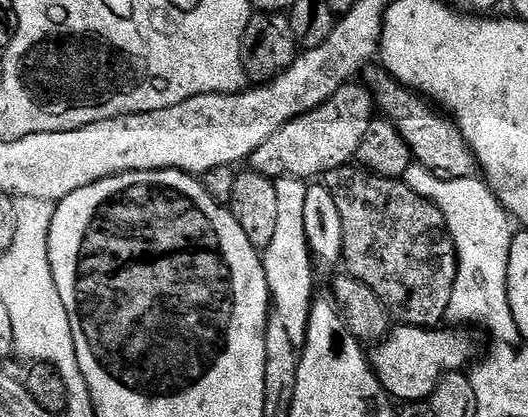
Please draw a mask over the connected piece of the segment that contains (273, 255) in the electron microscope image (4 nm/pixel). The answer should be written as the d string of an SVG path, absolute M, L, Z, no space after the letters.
M281 178L276 181L279 194L279 219L275 226L275 238L271 238L269 247L264 249L263 263L272 303L278 315L287 326L287 334L297 349L302 349L309 334L305 325L305 312L313 313L313 264L315 257L309 247L307 226L303 222L306 181L301 178Z

